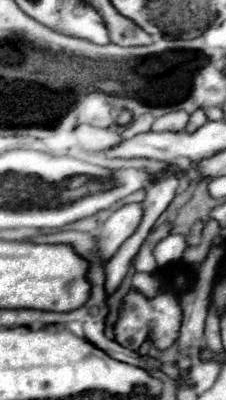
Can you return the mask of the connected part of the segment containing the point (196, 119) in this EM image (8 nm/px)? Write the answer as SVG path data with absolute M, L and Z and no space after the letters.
M200 107L200 109L196 109L192 115L190 115L190 121L188 121L188 127L186 127L186 131L196 131L200 125L204 125L208 121L208 117L206 117L206 111Z

